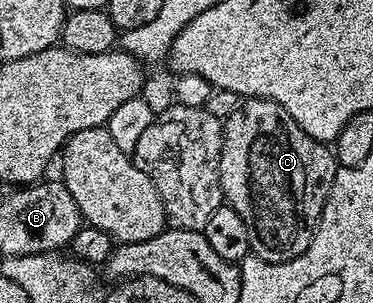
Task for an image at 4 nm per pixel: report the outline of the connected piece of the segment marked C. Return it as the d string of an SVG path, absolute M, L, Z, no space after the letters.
M244 98L234 113L225 120L223 152L219 158L219 180L223 198L245 221L249 229L251 254L261 257L267 263L284 263L309 249L329 189L335 180L337 160L335 152L328 144L317 141L281 109L268 99Z

